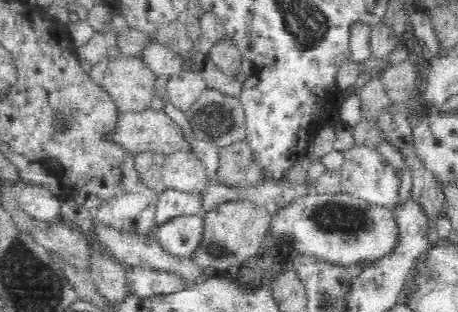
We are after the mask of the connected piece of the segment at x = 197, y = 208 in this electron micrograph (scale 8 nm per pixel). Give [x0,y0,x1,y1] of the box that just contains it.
[156,189,205,222]

